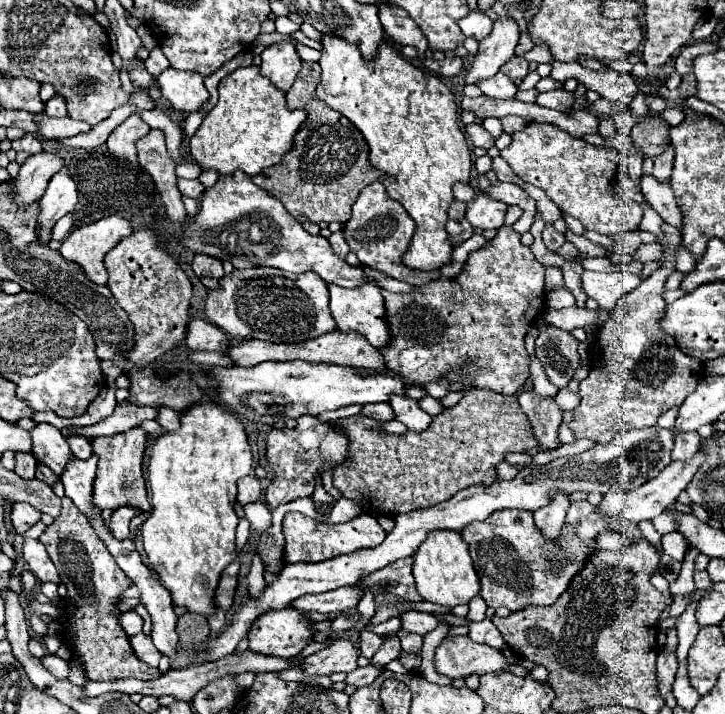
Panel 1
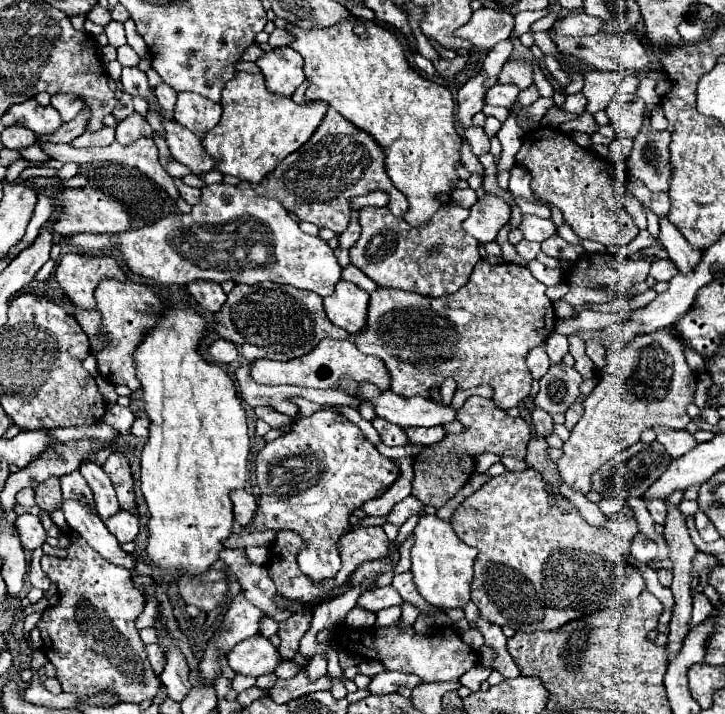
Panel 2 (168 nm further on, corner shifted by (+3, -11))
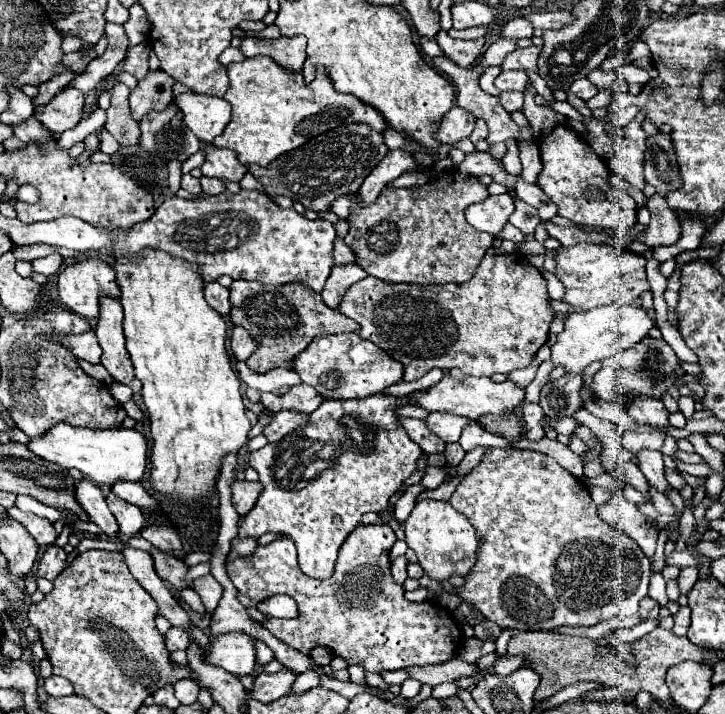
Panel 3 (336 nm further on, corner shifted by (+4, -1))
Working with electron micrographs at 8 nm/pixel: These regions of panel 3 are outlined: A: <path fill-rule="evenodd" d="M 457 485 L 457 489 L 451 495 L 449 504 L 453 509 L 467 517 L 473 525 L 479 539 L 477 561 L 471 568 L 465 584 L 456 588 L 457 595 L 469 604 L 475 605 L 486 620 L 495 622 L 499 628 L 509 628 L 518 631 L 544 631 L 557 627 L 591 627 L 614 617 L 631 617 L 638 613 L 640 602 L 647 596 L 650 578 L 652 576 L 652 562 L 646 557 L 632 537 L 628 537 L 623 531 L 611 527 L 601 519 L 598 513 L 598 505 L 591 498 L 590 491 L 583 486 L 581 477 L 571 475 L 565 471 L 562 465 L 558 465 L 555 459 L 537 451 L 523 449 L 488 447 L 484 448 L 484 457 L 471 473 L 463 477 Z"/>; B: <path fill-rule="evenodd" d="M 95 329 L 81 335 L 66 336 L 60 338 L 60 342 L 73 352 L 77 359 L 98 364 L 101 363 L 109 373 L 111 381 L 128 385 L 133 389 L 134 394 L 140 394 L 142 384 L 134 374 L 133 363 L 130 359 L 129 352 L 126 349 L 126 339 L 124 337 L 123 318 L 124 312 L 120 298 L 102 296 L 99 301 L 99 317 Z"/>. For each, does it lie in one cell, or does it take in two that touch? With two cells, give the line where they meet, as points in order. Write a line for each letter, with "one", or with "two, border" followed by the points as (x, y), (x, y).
A: one
B: two, border (92, 329), (101, 349), (100, 362)

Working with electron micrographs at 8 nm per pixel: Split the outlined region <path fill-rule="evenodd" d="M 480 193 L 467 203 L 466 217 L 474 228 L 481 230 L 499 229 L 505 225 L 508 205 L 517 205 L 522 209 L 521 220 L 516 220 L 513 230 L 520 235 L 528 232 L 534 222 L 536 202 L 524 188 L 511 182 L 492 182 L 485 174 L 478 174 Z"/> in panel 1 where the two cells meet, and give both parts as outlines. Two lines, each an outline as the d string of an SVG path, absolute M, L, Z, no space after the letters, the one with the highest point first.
M478 174L478 183L478 189L484 196L508 205L517 205L522 209L521 220L516 220L512 226L515 232L523 235L530 230L536 213L536 202L524 188L511 182L499 181L499 179L492 182L485 174Z
M479 193L474 196L474 199L467 203L466 217L474 228L481 230L499 229L505 225L505 216L508 209L508 204L493 200Z

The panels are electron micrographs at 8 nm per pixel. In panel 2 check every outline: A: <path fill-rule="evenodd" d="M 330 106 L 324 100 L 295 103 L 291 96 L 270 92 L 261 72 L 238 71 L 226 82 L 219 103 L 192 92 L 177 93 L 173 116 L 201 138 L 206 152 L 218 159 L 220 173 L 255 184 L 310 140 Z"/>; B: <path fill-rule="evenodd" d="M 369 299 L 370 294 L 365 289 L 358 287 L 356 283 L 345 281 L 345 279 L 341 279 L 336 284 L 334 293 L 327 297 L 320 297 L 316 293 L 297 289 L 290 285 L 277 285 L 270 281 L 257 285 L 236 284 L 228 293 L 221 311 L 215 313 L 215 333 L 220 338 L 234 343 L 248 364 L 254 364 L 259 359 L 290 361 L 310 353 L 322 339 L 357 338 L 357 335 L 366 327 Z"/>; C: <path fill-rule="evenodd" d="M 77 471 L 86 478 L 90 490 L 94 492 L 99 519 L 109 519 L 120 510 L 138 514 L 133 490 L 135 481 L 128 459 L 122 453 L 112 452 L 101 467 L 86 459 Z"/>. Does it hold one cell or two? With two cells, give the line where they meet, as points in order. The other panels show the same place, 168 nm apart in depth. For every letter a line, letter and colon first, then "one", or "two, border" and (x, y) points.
A: two, border (221, 102), (222, 112), (219, 121), (201, 138)
B: two, border (323, 297), (322, 306), (326, 317), (333, 324), (344, 329), (352, 338)
C: two, border (101, 467), (113, 485), (121, 509)

